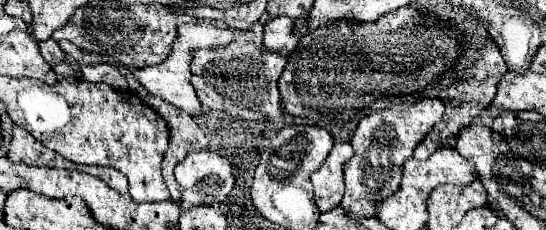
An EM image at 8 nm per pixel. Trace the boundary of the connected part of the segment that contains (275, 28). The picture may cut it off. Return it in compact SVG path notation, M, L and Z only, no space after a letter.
M273 18L265 24L265 36L263 36L265 52L289 56L297 46L297 42L299 42L299 36L293 32L291 18Z

